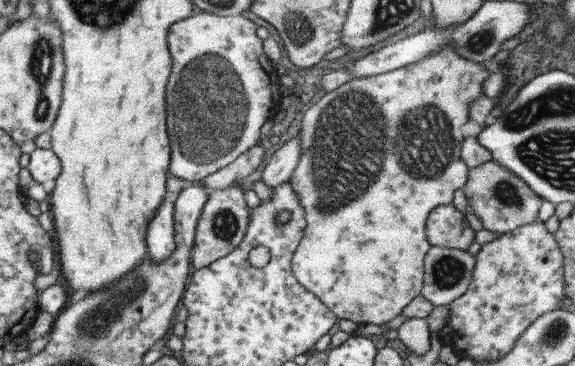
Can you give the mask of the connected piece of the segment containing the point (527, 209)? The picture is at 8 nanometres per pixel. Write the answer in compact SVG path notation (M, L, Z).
M492 158L467 169L467 179L462 190L472 212L482 220L483 228L499 235L536 221L542 202L542 198L536 196L525 182Z

